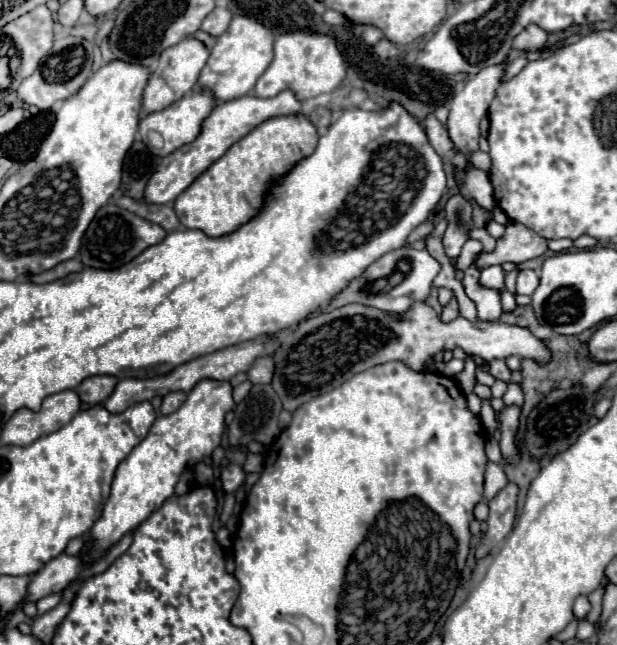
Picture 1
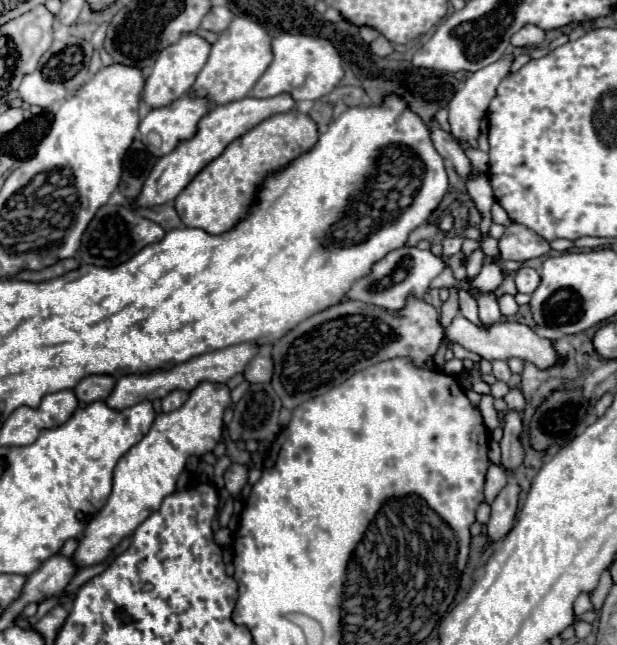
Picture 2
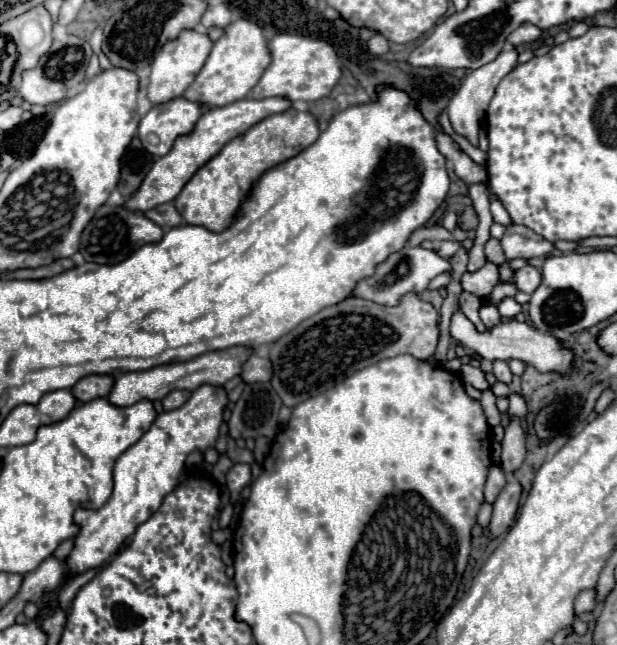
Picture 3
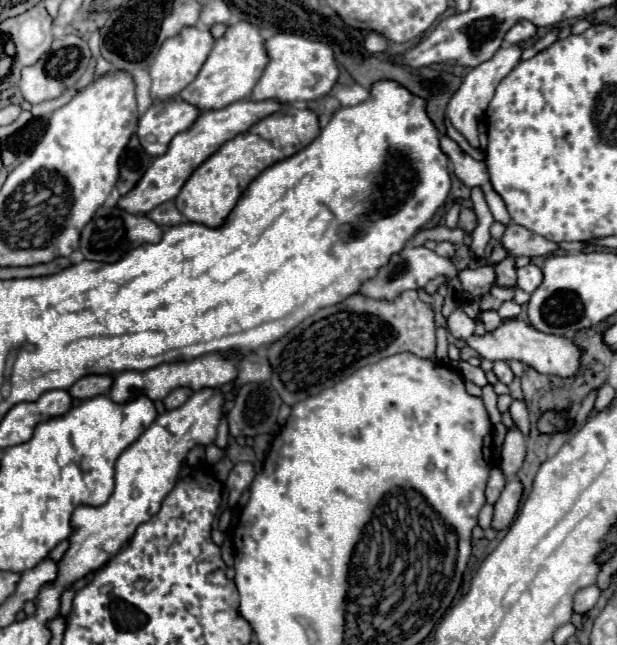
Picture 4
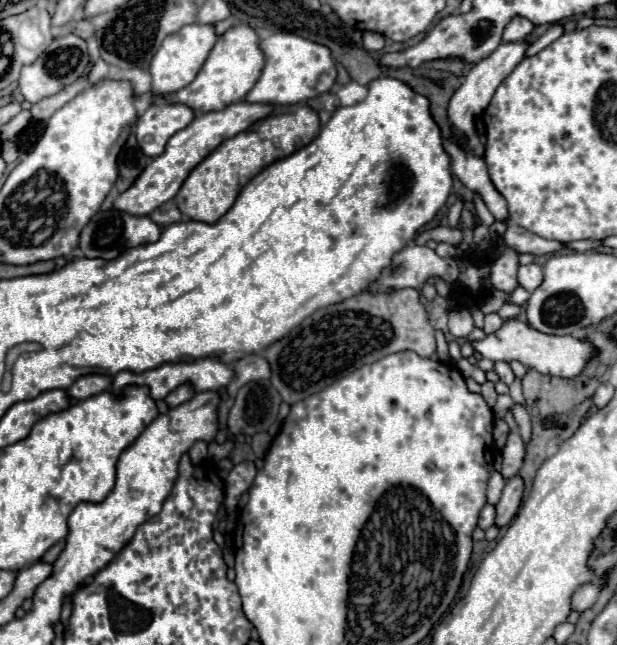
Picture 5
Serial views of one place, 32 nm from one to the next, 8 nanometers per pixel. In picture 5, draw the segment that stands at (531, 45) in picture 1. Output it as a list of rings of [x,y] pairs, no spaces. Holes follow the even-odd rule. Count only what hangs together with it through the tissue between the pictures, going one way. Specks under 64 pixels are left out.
[[[516,16],[516,18],[512,18],[512,20],[506,24],[506,28],[504,28],[504,40],[506,40],[506,42],[524,40],[524,38],[532,32],[532,28],[534,28],[534,24],[532,24],[530,20]]]

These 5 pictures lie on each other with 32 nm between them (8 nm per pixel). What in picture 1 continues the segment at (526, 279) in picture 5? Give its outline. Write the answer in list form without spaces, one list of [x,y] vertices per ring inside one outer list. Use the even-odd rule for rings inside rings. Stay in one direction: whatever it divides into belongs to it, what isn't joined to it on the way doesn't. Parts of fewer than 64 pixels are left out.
[[[520,270],[516,278],[516,294],[532,294],[538,286],[538,276],[534,270]]]

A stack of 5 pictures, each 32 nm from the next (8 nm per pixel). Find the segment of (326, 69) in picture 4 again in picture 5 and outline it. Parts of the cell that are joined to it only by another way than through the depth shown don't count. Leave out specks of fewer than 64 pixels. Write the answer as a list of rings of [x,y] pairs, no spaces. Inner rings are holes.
[[[278,32],[268,38],[262,38],[260,50],[264,54],[264,68],[254,88],[246,94],[244,98],[246,102],[270,104],[270,106],[298,104],[328,92],[336,80],[336,68],[334,68],[330,50],[302,36],[296,36],[290,32]]]

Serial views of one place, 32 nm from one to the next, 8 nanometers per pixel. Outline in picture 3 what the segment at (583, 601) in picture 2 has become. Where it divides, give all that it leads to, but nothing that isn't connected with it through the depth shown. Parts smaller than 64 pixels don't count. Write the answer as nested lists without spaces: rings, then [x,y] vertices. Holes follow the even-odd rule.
[[[596,588],[590,590],[582,590],[576,600],[574,600],[574,612],[582,614],[582,612],[590,612],[596,606]]]

